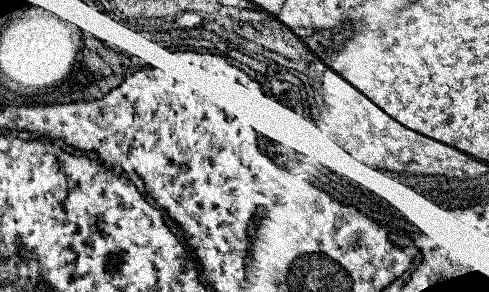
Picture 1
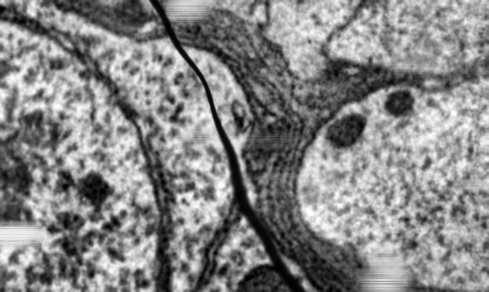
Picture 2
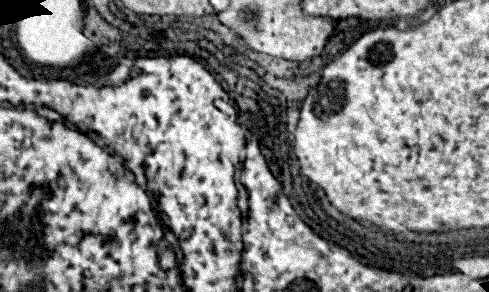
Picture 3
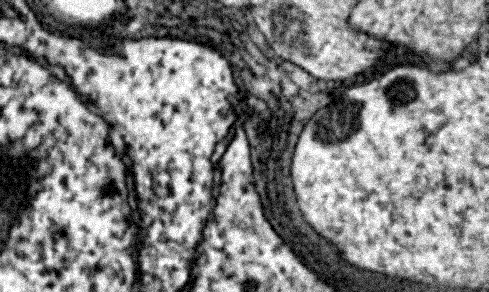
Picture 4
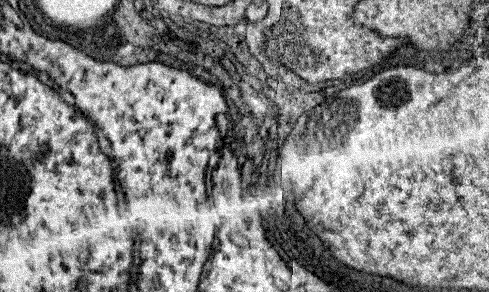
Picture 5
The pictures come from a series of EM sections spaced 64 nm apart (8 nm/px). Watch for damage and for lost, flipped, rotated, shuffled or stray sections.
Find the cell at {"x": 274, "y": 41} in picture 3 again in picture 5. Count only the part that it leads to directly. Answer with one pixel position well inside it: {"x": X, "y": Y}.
{"x": 302, "y": 22}

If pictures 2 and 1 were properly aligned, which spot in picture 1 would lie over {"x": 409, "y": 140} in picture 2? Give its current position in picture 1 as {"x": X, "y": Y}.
{"x": 400, "y": 61}

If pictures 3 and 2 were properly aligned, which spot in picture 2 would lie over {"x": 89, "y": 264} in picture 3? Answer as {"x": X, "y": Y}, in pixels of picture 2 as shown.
{"x": 65, "y": 208}

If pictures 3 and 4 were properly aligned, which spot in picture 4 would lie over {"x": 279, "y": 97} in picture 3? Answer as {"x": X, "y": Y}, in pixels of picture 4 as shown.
{"x": 296, "y": 105}

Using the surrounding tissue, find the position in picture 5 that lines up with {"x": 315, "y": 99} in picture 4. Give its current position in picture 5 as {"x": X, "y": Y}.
{"x": 309, "y": 100}

